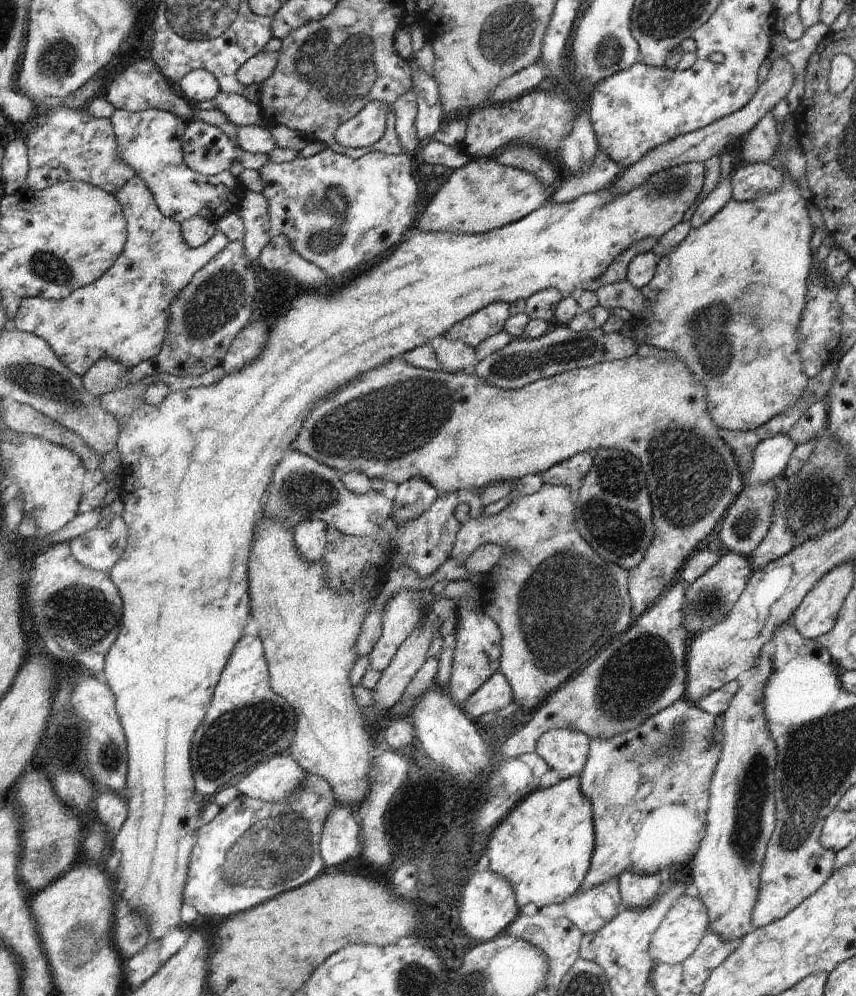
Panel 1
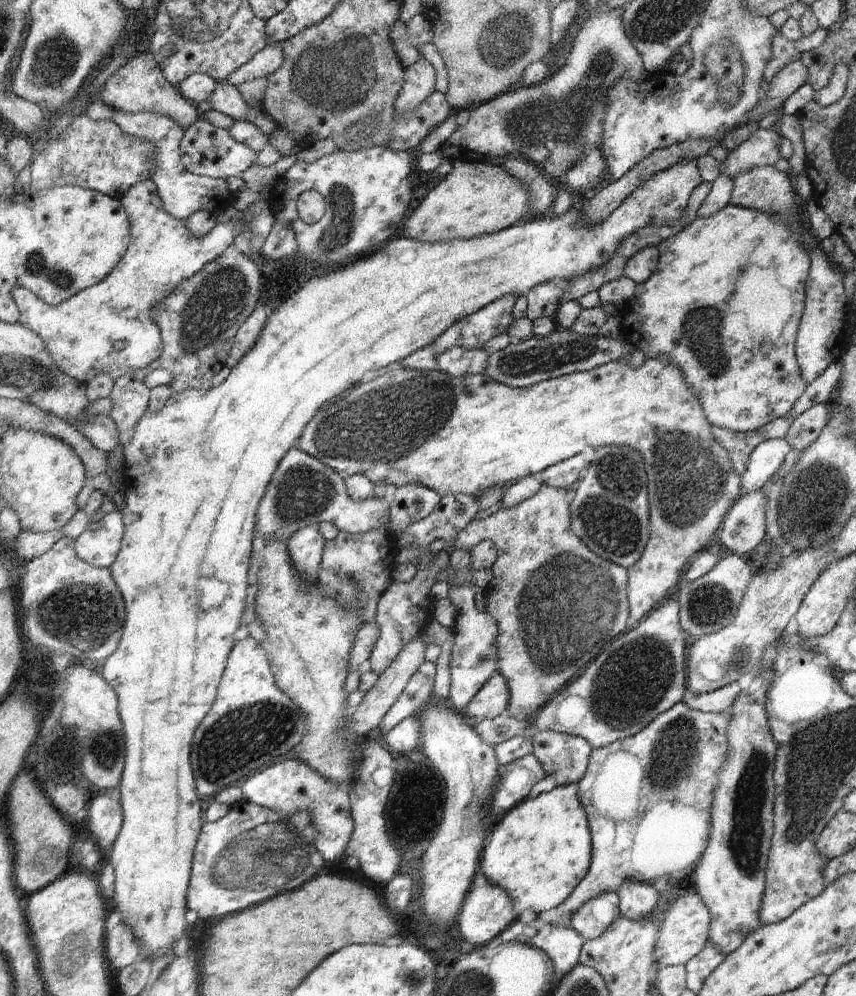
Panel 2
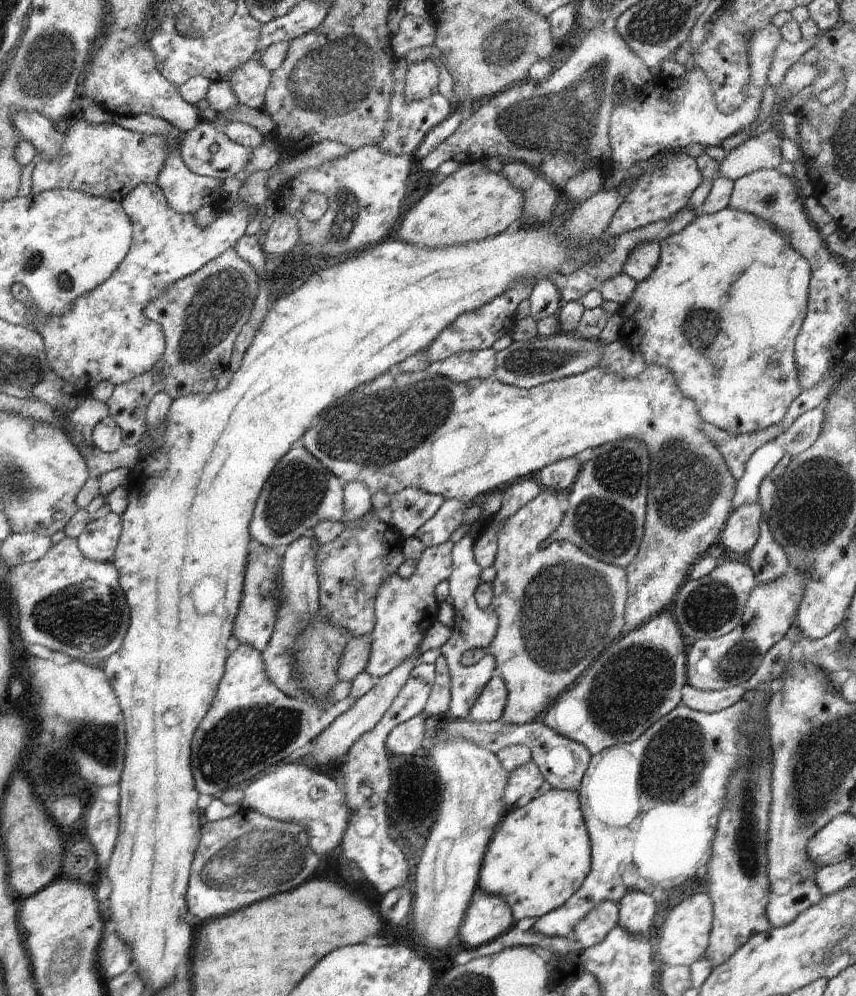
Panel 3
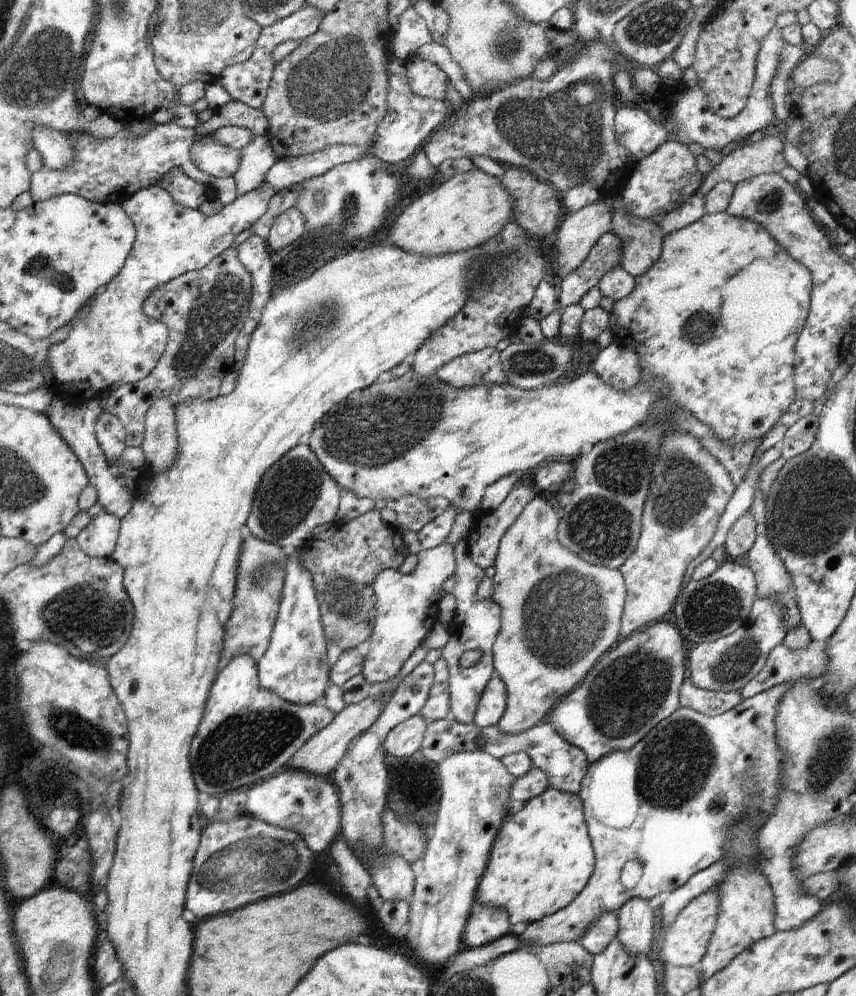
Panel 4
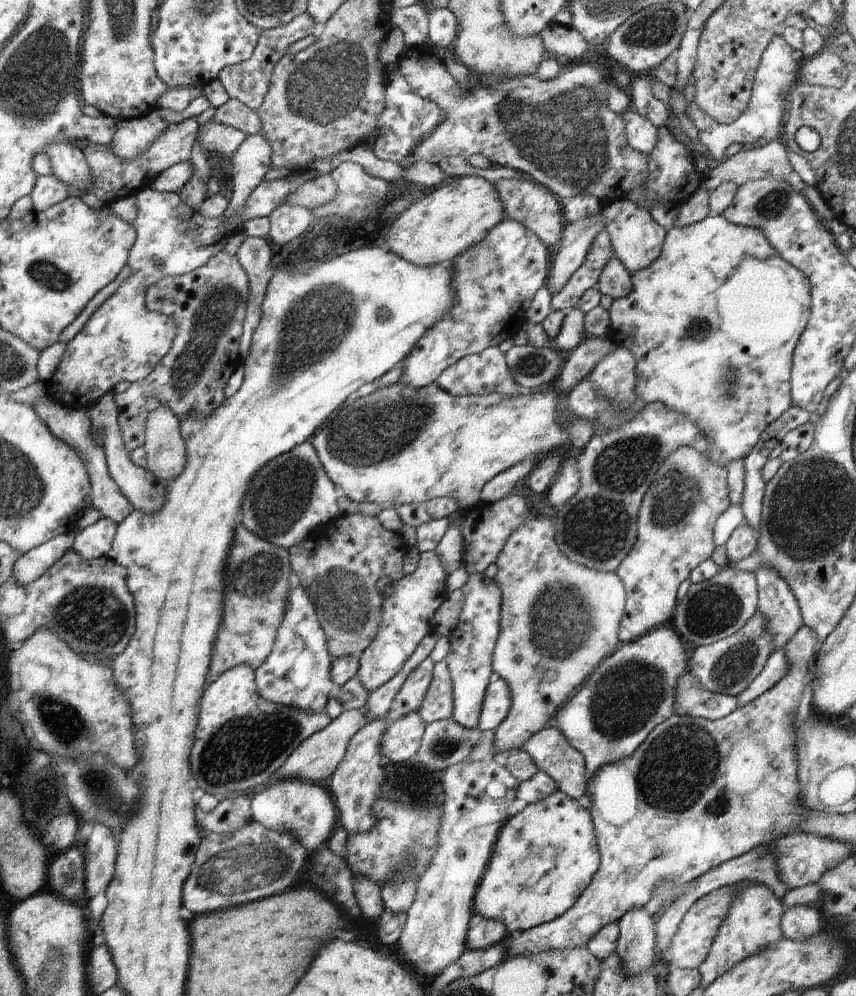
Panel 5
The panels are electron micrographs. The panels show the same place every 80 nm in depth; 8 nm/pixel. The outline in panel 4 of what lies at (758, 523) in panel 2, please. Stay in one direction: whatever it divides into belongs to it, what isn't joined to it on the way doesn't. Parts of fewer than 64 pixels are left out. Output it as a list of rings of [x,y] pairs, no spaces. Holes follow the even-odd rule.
[[[748,512],[743,514],[728,531],[724,548],[729,560],[746,556],[755,543],[755,522]]]

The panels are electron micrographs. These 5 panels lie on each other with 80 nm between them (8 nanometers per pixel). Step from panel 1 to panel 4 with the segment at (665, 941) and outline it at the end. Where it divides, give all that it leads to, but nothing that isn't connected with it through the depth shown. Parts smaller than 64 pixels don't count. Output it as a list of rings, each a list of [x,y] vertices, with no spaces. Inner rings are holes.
[[[712,890],[693,898],[677,915],[676,920],[669,926],[661,942],[661,958],[665,965],[675,967],[695,967],[704,958],[715,929],[720,895]]]

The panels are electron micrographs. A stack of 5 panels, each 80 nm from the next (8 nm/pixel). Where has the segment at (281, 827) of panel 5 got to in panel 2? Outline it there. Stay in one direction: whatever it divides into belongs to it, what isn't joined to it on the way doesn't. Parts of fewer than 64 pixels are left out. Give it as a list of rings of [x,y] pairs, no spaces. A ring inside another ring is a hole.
[[[296,757],[281,758],[269,767],[258,770],[254,776],[245,778],[238,786],[242,791],[242,800],[256,806],[284,815],[307,812],[315,828],[314,846],[320,856],[328,862],[343,855],[354,830],[351,795],[340,790],[336,783],[319,775],[304,761]]]

